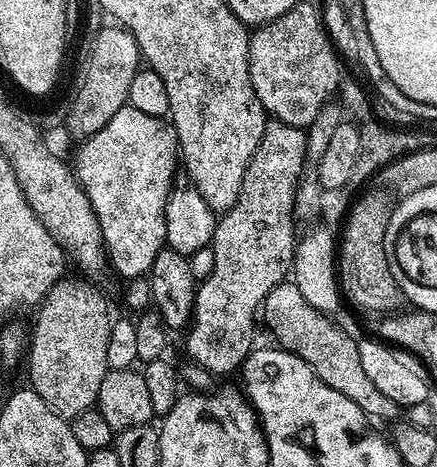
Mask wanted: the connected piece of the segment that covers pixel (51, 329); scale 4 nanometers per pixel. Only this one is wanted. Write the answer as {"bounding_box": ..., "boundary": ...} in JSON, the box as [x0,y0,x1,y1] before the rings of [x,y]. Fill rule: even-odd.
{"bounding_box":[27,278,113,418],"boundary":[[[63,278],[49,291],[36,311],[37,321],[27,340],[28,387],[66,418],[96,405],[99,386],[111,370],[109,335],[113,332],[108,302],[91,285],[69,279]]]}

